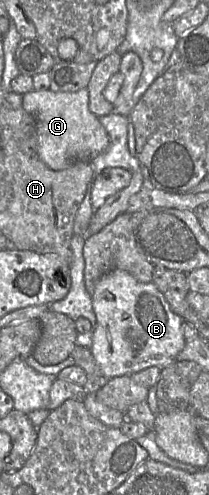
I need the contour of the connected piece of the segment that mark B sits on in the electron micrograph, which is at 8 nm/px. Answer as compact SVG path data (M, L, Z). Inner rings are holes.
M112 270L98 280L91 299L97 321L91 353L108 379L132 375L154 366L162 369L178 361L177 356L186 344L183 319L171 310L169 303L153 282L141 283L124 270Z

